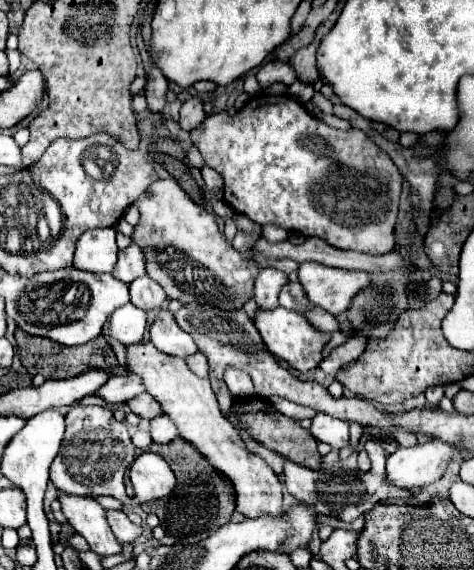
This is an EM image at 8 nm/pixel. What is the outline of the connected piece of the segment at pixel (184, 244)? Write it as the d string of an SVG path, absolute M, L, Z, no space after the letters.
M174 178L156 180L134 204L140 210L140 222L134 226L132 242L144 252L148 276L164 288L170 300L178 300L182 306L196 302L220 310L244 308L254 296L256 262L246 260L226 240L204 206L194 204Z

